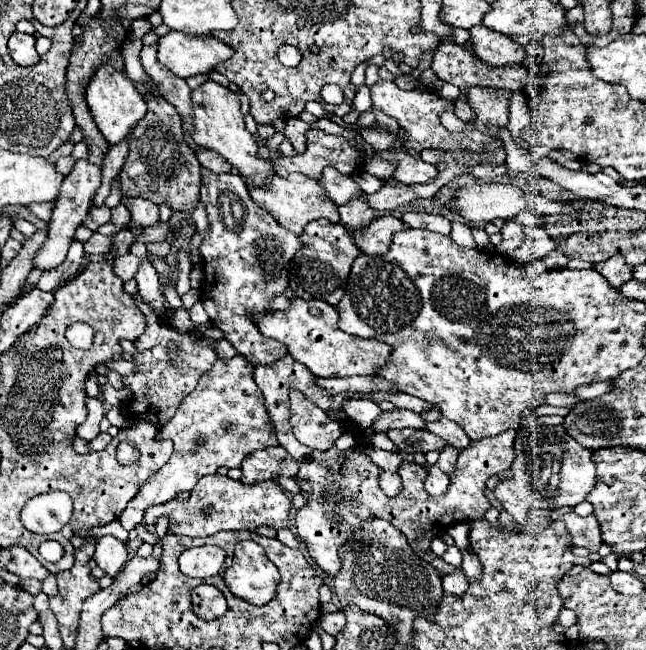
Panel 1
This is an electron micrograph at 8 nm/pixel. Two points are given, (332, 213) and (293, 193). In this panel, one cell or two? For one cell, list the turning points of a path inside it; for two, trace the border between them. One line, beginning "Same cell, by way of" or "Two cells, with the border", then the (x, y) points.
Same cell, by way of (309, 207)

